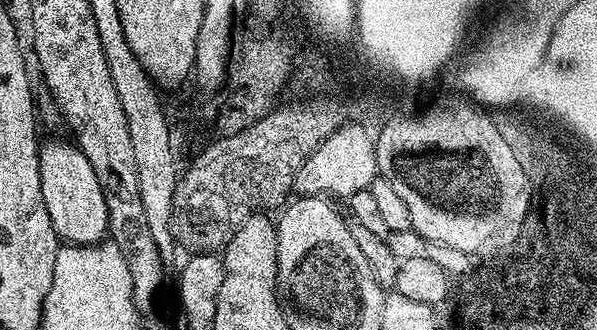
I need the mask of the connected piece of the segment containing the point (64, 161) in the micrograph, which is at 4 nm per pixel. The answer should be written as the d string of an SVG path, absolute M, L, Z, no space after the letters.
M74 141L46 142L39 148L41 196L49 212L55 235L67 244L89 246L104 241L107 229L107 209L97 172Z

